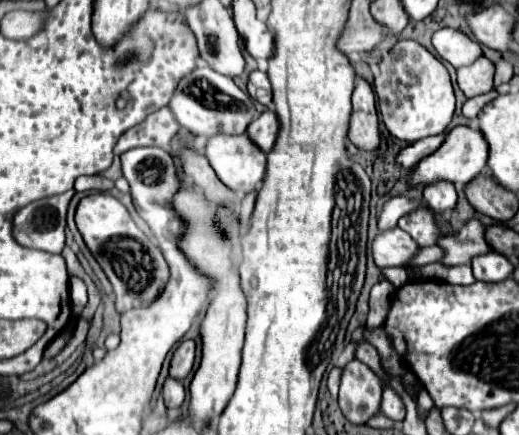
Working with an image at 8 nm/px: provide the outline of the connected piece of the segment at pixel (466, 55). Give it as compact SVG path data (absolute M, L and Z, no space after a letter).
M447 27L439 29L433 35L433 47L439 53L439 57L449 61L455 69L471 65L483 55L481 45L475 39L457 29L447 29Z

